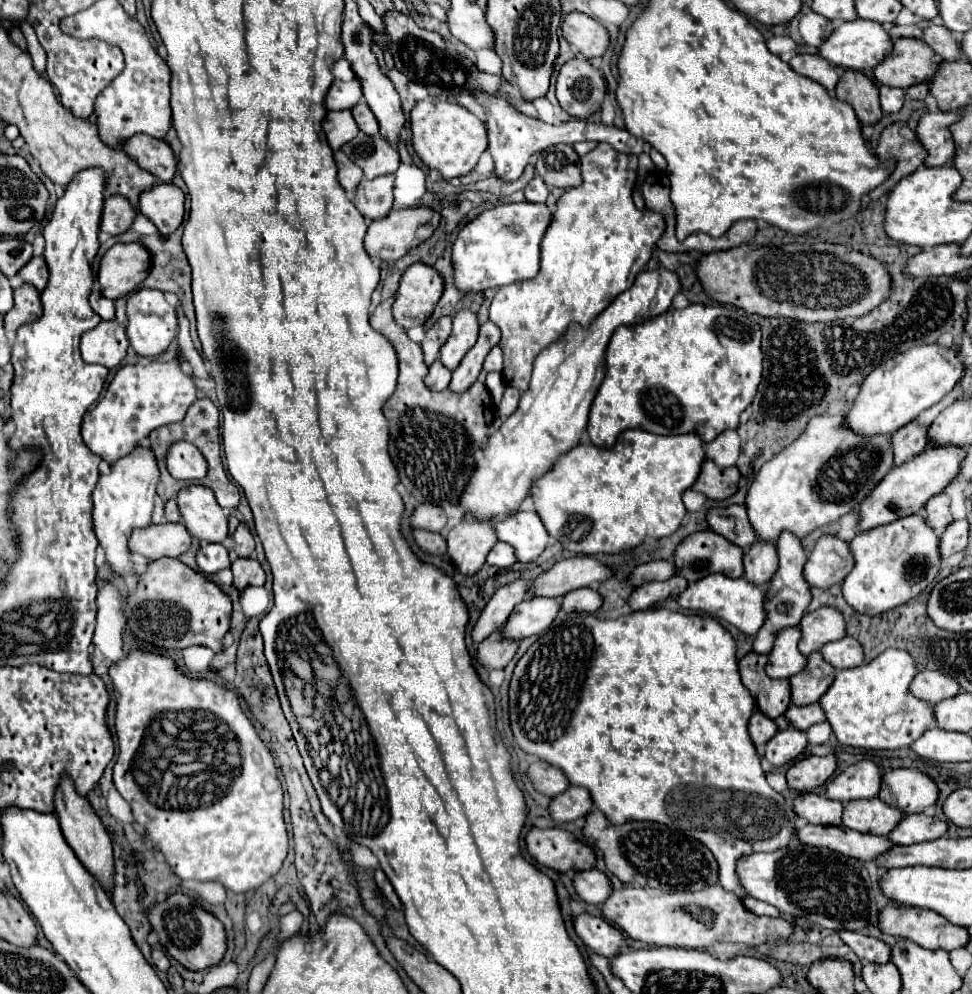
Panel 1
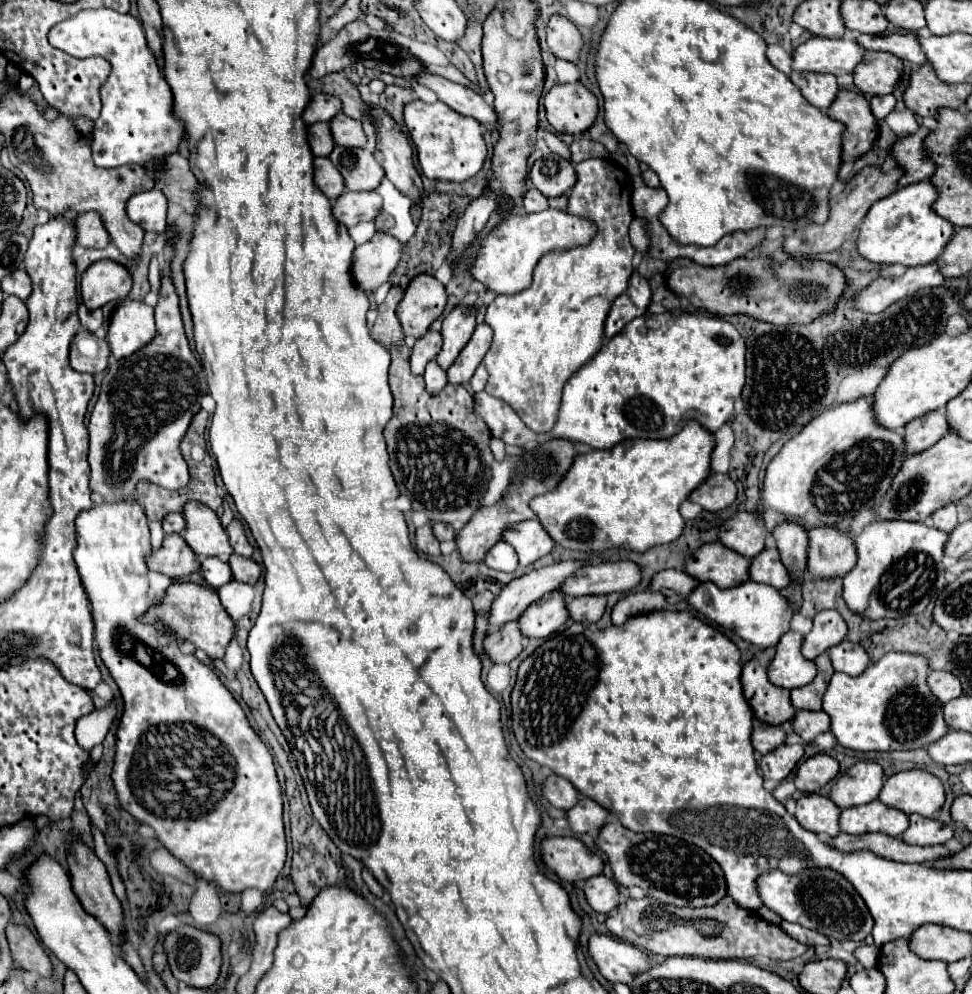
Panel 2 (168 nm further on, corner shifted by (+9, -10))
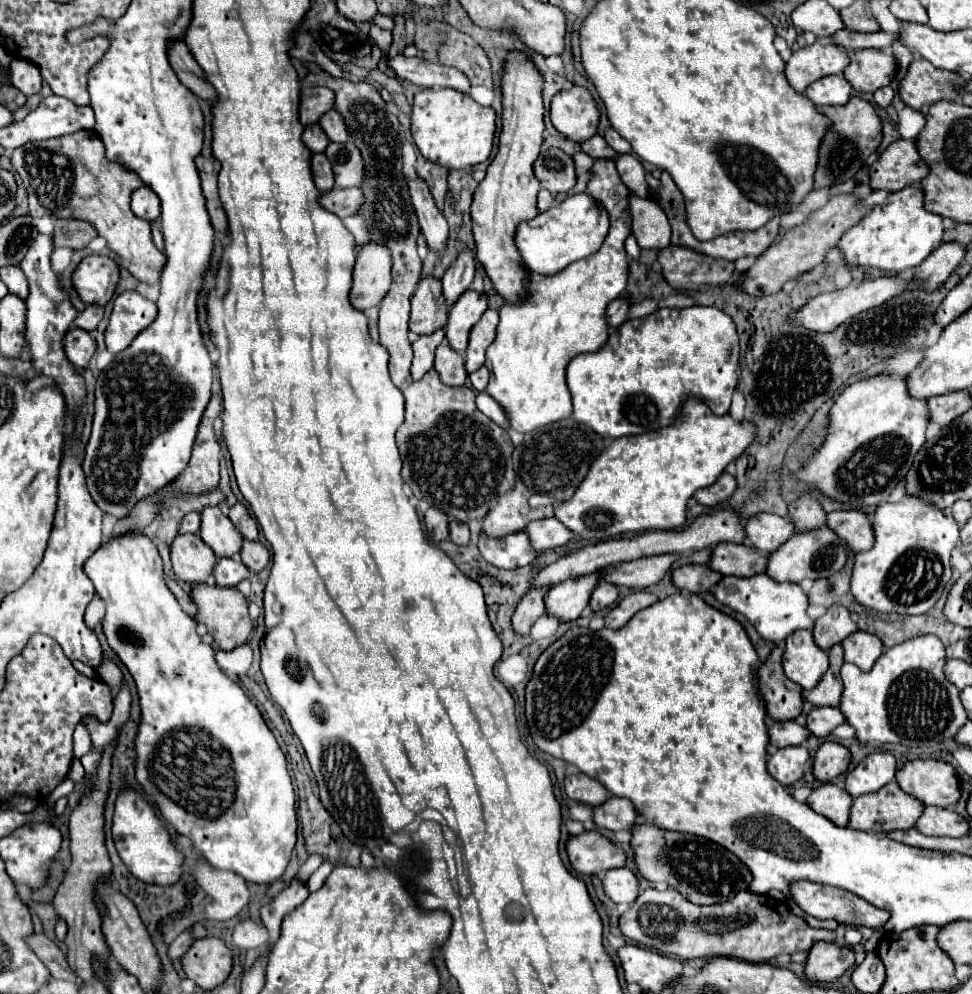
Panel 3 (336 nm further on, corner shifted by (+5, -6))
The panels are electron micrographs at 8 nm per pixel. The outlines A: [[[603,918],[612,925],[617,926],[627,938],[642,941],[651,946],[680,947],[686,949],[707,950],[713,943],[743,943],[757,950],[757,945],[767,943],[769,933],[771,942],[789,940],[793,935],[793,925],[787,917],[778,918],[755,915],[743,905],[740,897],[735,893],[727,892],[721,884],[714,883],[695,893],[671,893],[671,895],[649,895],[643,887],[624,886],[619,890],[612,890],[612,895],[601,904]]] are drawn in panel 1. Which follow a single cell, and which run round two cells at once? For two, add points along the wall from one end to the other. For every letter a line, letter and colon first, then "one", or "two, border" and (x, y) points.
A: one

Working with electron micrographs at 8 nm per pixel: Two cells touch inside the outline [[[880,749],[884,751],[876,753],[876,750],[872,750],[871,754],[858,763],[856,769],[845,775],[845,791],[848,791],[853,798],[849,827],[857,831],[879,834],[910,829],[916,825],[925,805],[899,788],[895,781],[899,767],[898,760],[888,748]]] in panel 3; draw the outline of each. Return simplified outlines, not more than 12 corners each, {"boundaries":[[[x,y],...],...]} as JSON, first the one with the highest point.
{"boundaries":[[[888,748],[846,773],[852,798],[875,793],[895,780],[898,760]],[[892,780],[853,798],[849,827],[879,834],[910,829],[924,812]]]}

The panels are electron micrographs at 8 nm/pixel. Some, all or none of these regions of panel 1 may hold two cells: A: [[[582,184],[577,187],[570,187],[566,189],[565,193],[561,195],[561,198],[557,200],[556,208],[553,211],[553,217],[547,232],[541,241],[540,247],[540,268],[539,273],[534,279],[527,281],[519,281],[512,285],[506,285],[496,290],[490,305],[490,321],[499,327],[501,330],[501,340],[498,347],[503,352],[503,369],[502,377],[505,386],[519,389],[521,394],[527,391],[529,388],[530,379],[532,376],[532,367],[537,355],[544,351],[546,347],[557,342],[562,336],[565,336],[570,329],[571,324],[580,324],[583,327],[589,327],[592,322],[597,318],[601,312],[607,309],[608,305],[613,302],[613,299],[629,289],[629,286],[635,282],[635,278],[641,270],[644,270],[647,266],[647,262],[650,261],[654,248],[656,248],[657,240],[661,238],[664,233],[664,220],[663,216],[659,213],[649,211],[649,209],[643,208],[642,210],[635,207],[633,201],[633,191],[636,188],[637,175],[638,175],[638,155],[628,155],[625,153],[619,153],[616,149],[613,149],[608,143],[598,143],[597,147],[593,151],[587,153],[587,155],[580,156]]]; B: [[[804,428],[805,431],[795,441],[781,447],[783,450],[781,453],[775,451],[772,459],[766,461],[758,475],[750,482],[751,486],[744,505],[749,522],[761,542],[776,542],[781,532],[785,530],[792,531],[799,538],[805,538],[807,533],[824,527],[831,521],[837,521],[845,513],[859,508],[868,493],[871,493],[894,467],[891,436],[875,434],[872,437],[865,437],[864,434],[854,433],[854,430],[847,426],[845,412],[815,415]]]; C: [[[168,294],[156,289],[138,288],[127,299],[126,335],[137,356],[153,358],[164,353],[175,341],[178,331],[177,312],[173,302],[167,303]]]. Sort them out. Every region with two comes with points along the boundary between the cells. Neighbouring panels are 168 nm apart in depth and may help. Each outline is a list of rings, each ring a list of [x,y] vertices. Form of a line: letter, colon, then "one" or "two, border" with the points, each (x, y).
A: one
B: one
C: one

